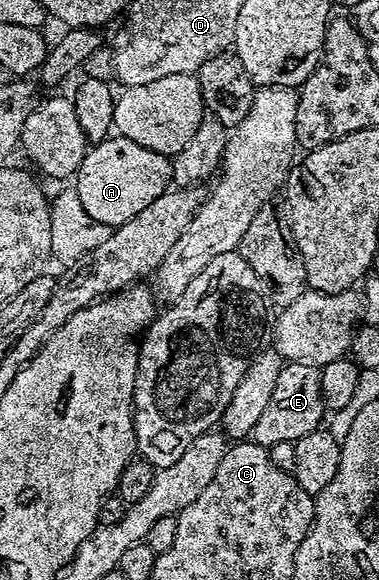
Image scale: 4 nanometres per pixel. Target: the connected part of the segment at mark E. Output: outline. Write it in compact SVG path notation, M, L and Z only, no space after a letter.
M297 361L284 364L278 375L278 384L274 387L274 395L270 395L270 403L266 403L258 423L254 423L251 440L258 445L271 447L274 443L296 442L302 439L302 435L310 435L310 431L321 428L326 417L326 406L322 395L320 372L315 365Z

